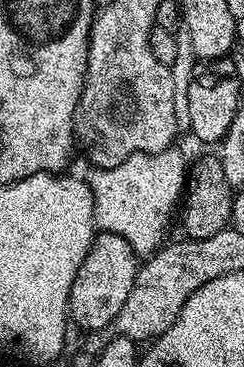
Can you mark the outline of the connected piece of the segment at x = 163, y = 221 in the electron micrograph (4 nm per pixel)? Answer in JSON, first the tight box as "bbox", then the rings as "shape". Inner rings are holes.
{"bbox":[87,146,189,258],"shape":[[[170,146],[159,153],[135,153],[116,168],[94,167],[87,176],[88,186],[93,192],[96,227],[125,237],[141,258],[150,257],[164,245],[173,208],[176,209],[186,187],[189,166],[175,149]]]}

